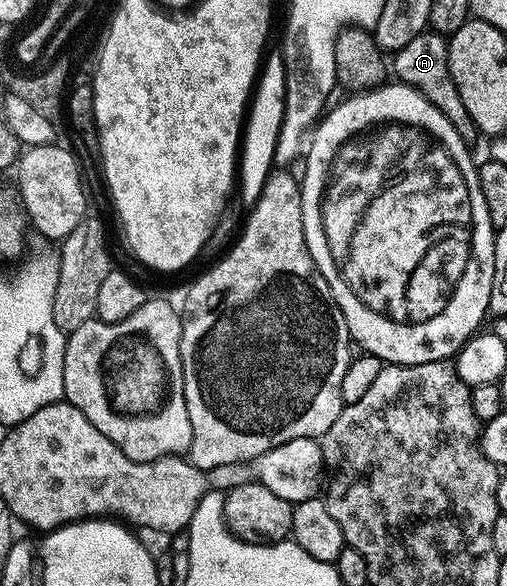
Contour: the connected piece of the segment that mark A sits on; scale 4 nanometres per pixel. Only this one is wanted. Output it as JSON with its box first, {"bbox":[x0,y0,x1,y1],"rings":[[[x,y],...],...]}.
{"bbox":[392,30,480,142],"rings":[[[427,30],[421,32],[416,38],[412,38],[412,42],[408,42],[408,46],[404,46],[399,52],[393,53],[392,56],[392,72],[394,72],[399,81],[408,86],[412,86],[414,90],[423,98],[423,101],[429,107],[438,109],[438,115],[446,119],[447,125],[460,138],[464,138],[467,142],[474,142],[479,139],[480,133],[476,125],[472,122],[472,118],[468,114],[468,110],[464,110],[464,102],[460,102],[460,90],[456,90],[456,82],[452,82],[452,74],[448,70],[448,40],[441,32]]]}

